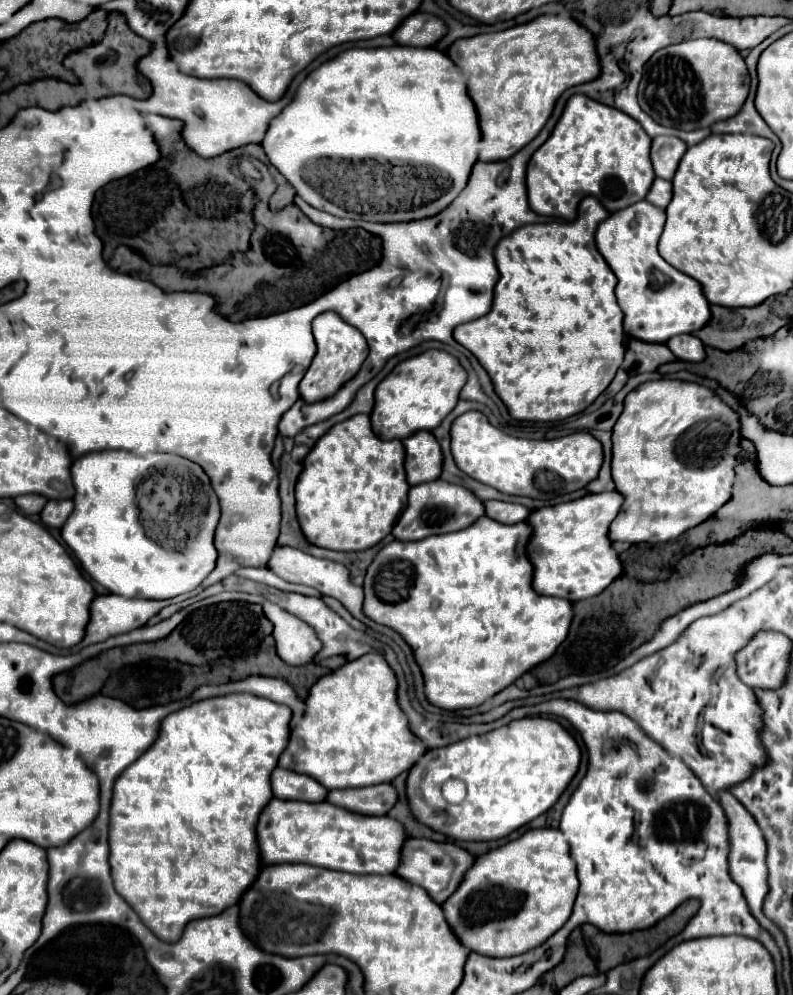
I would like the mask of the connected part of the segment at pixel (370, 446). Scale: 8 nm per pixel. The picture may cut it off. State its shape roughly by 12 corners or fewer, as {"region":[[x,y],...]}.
{"region":[[369,415],[333,425],[303,459],[307,541],[363,551],[409,491],[399,439]]}

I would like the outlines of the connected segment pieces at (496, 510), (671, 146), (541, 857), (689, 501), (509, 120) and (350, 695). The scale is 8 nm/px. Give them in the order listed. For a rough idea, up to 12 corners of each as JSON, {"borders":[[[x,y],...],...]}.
{"borders":[[[483,501],[485,515],[499,523],[525,521],[517,503]],[[655,137],[651,163],[655,175],[673,179],[687,143],[679,137]],[[559,829],[485,855],[441,903],[485,957],[541,945],[579,881]],[[641,383],[613,427],[609,539],[663,543],[731,497],[737,413]],[[577,21],[457,39],[479,161],[509,159],[599,73]],[[379,653],[323,675],[279,767],[329,791],[425,753]]]}

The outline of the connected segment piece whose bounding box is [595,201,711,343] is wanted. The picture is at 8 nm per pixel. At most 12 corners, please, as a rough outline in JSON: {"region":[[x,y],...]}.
{"region":[[649,201],[595,231],[629,337],[667,343],[711,317],[701,285],[657,253]]}

